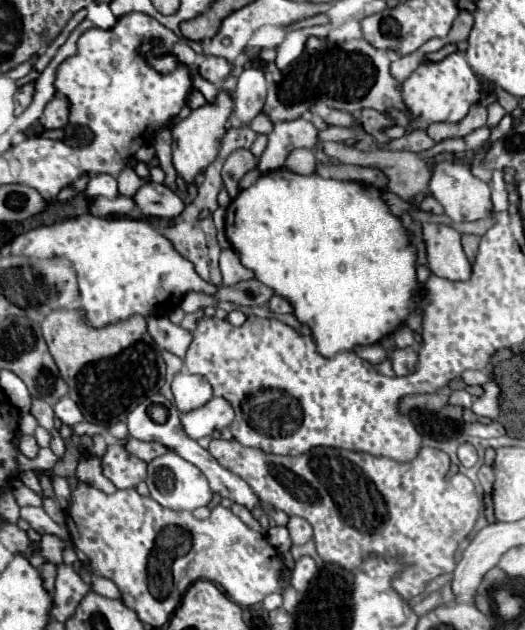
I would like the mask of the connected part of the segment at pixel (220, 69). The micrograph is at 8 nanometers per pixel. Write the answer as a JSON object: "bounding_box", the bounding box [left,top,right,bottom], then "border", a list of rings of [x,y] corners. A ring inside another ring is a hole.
{"bounding_box":[198,56,230,84],"border":[[[206,56],[198,70],[208,82],[220,84],[230,74],[230,62],[226,58],[220,58],[220,56]]]}

